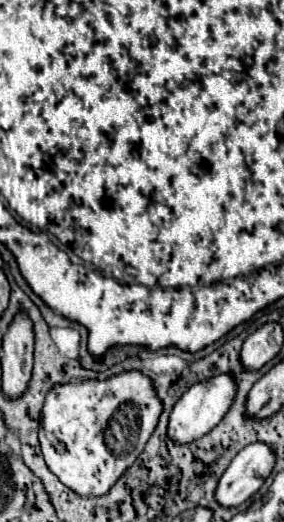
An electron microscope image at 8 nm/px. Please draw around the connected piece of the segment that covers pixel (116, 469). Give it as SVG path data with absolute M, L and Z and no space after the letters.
M122 371L104 381L84 379L78 383L60 383L50 389L40 419L40 447L50 471L78 495L106 495L120 475L144 451L146 441L156 429L164 405L156 395L154 381L140 371Z

